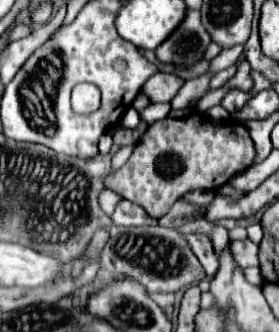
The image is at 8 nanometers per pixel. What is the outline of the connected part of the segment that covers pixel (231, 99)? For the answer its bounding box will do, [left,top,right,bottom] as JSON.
[222,87,250,111]

